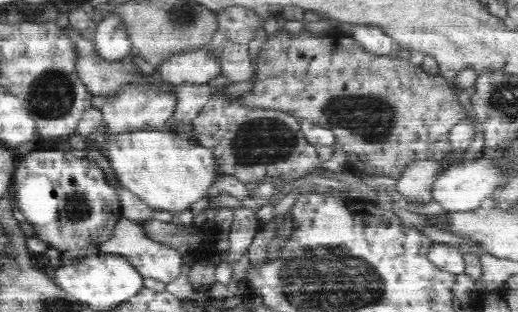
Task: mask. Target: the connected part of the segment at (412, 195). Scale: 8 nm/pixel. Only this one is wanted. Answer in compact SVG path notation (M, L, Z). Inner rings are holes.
M418 160L403 170L393 187L409 202L428 203L431 201L431 186L442 172L441 161Z

